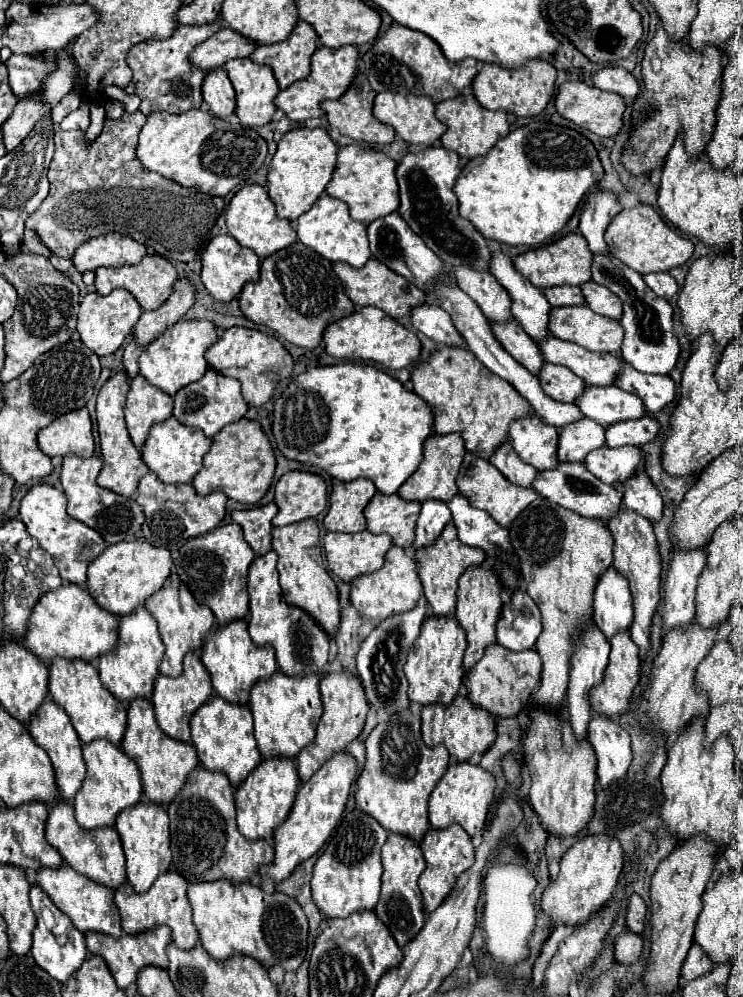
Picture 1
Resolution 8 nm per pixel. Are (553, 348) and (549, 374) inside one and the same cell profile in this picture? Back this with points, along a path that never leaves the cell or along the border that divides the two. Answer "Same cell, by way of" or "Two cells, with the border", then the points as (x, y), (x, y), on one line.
Two cells, with the border (545, 362), (567, 367), (568, 369), (570, 369), (570, 371), (573, 371), (576, 375), (578, 375), (580, 379), (583, 379), (587, 384)

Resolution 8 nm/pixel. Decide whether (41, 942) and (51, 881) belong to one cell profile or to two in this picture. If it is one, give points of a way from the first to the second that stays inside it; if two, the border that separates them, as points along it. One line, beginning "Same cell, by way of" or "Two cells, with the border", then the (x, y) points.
Two cells, with the border (34, 884), (38, 885), (52, 900), (52, 903), (72, 922), (72, 925), (84, 934)

